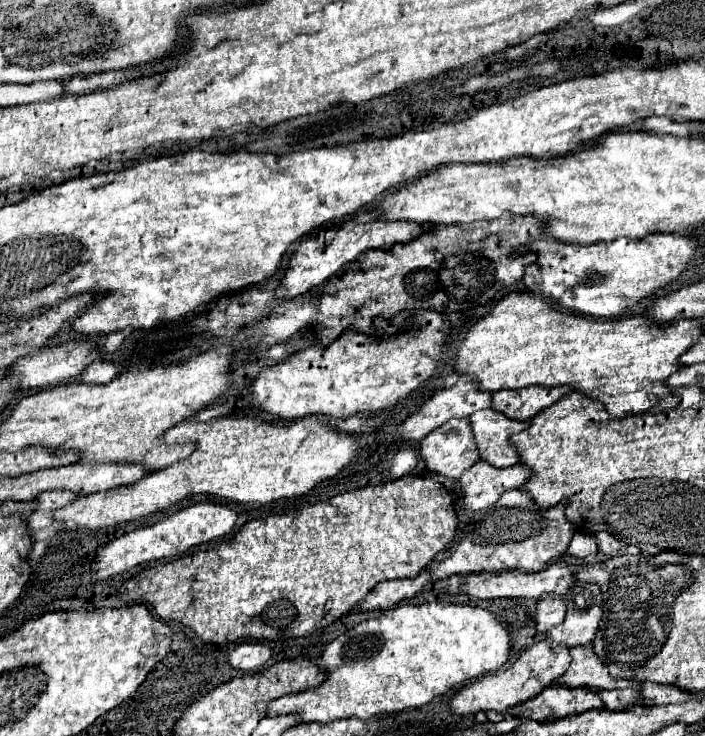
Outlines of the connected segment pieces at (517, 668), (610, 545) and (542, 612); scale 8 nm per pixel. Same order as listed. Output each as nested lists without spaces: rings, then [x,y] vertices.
[[[550,638],[534,644],[528,648],[510,668],[486,674],[480,680],[464,686],[452,700],[452,712],[456,714],[476,714],[476,712],[506,712],[508,708],[514,708],[516,704],[522,704],[530,698],[536,698],[544,688],[552,686],[570,666],[570,648],[566,646],[552,646]]]
[[[598,532],[596,542],[598,542],[598,548],[600,548],[600,554],[604,554],[604,556],[616,556],[618,550],[620,550],[620,542],[608,532]]]
[[[544,596],[536,608],[536,630],[544,634],[552,626],[558,626],[564,620],[564,616],[566,616],[566,598]]]

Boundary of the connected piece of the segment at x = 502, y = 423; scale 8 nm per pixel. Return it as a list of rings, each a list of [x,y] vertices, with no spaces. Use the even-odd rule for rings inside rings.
[[[488,408],[470,416],[472,430],[478,442],[480,458],[492,466],[506,468],[520,462],[518,450],[510,444],[510,436],[528,428],[528,422],[506,418],[502,412]]]

